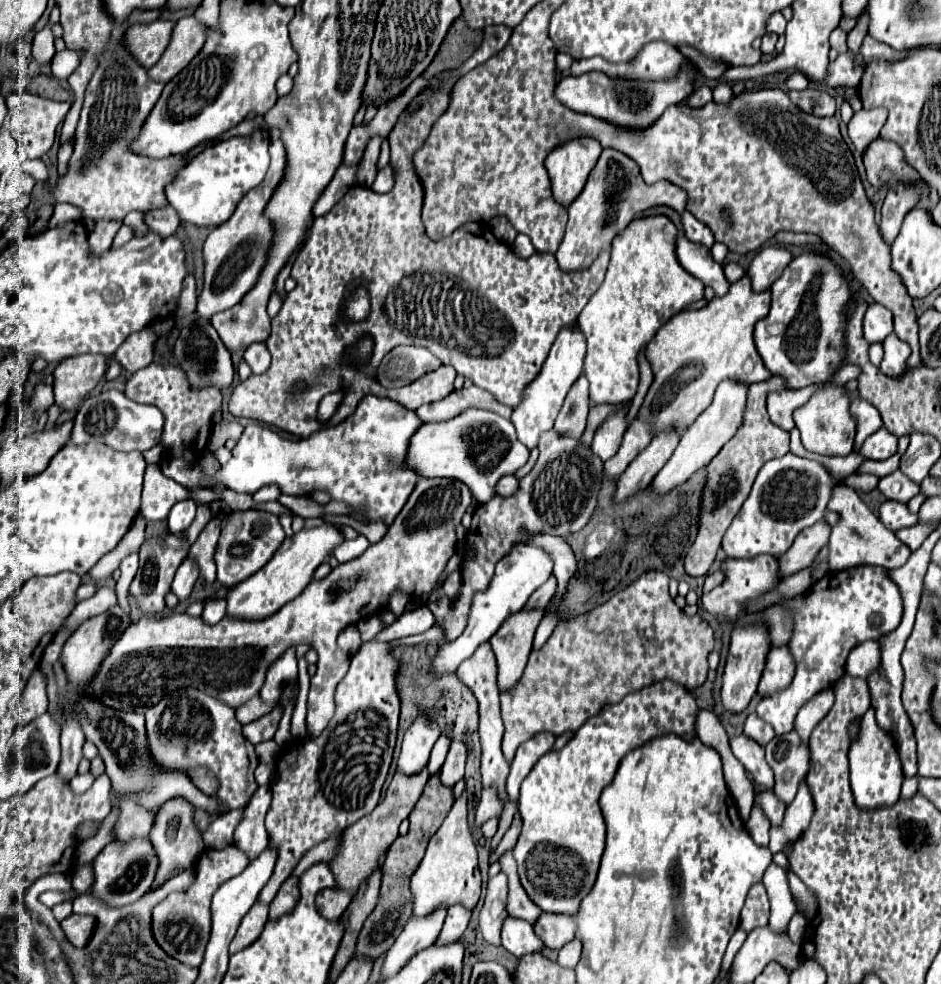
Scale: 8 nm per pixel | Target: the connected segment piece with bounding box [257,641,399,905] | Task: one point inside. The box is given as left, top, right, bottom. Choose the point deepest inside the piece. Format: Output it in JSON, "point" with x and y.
{"point":[325,784]}

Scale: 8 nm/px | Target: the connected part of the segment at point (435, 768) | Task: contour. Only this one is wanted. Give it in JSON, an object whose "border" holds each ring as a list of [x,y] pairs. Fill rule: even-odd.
{"border":[[[441,735],[441,737],[437,739],[437,743],[435,743],[433,751],[431,751],[429,763],[427,763],[427,769],[429,769],[429,775],[431,775],[431,777],[439,773],[443,761],[445,761],[445,755],[447,755],[447,751],[449,751],[449,743],[451,743],[451,739],[449,739],[447,735]]]}

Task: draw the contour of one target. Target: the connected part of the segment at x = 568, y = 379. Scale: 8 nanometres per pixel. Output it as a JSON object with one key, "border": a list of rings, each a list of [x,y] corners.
{"border":[[[577,325],[575,327],[565,327],[557,335],[541,373],[537,375],[537,379],[533,383],[527,385],[521,405],[515,407],[513,415],[511,415],[511,421],[517,429],[519,441],[523,445],[527,445],[529,449],[533,449],[537,445],[541,433],[545,433],[553,427],[553,421],[555,421],[555,417],[557,417],[557,413],[563,405],[563,399],[565,399],[567,391],[571,389],[571,385],[577,381],[577,377],[583,371],[583,357],[585,357],[585,337],[583,337],[583,333],[579,331]]]}

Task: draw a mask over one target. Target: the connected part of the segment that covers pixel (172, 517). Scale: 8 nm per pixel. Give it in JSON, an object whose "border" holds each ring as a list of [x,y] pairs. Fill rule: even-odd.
{"border":[[[179,501],[177,505],[173,505],[169,517],[167,517],[167,523],[169,523],[169,529],[171,533],[179,533],[179,531],[185,531],[193,519],[195,519],[195,501]]]}

